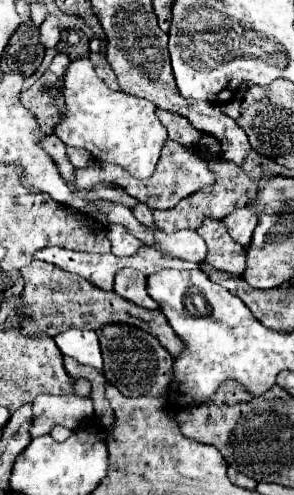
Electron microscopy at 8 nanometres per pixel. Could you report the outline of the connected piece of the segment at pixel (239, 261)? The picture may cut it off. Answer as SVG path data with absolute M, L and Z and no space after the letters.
M203 218L197 232L207 242L207 264L211 264L215 270L243 276L247 268L247 248L229 236L223 220Z

